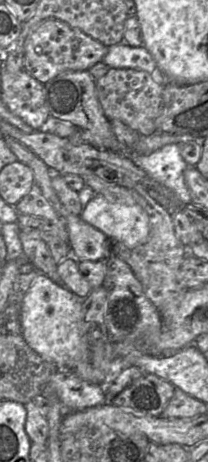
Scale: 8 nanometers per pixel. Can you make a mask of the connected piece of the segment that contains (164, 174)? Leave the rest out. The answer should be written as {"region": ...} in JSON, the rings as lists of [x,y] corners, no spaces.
{"region":[[[167,144],[149,154],[125,154],[156,182],[169,188],[183,203],[191,203],[191,195],[185,181],[187,164],[181,156],[180,145]]]}

